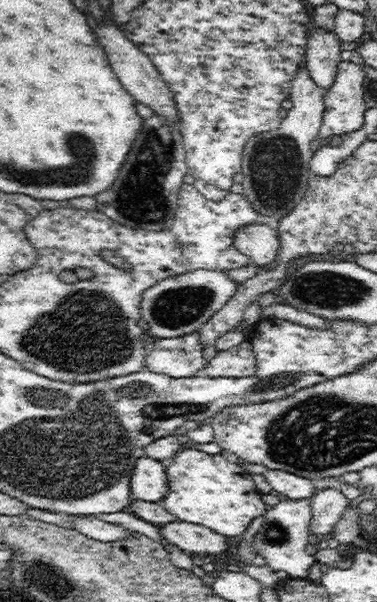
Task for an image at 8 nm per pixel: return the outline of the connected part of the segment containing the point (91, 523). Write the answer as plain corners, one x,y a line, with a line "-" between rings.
75,515
72,528
101,542
120,541
126,539
131,532
120,525
105,522
96,515

